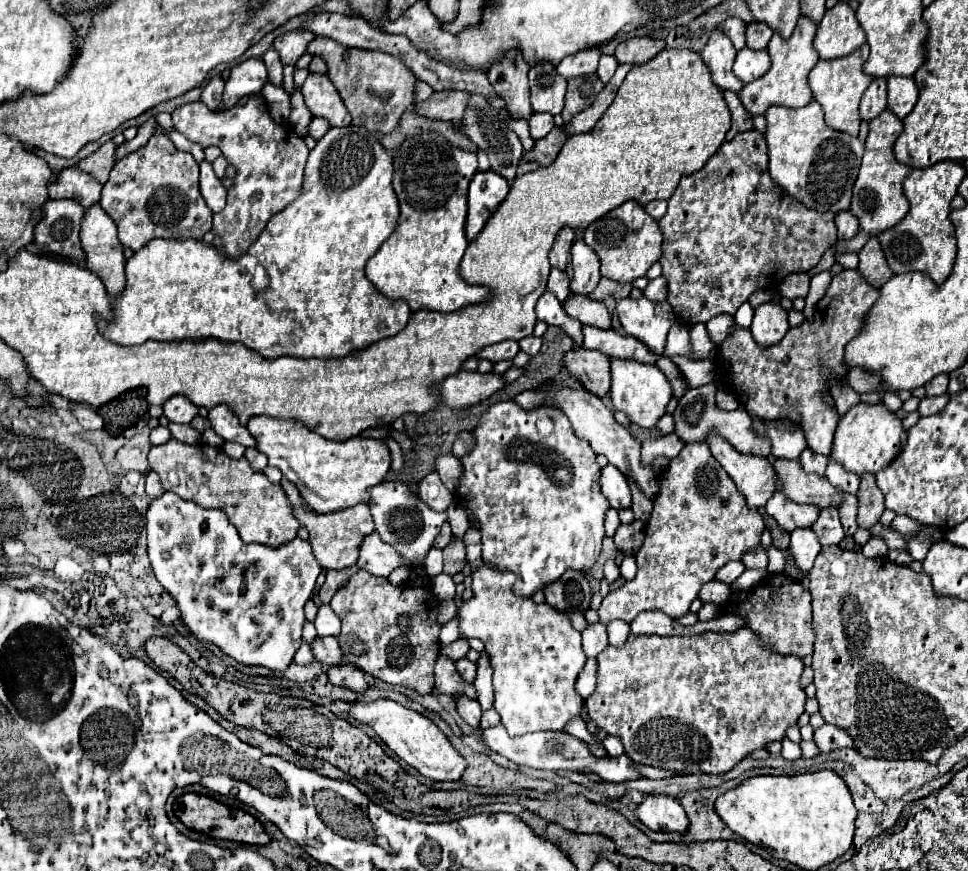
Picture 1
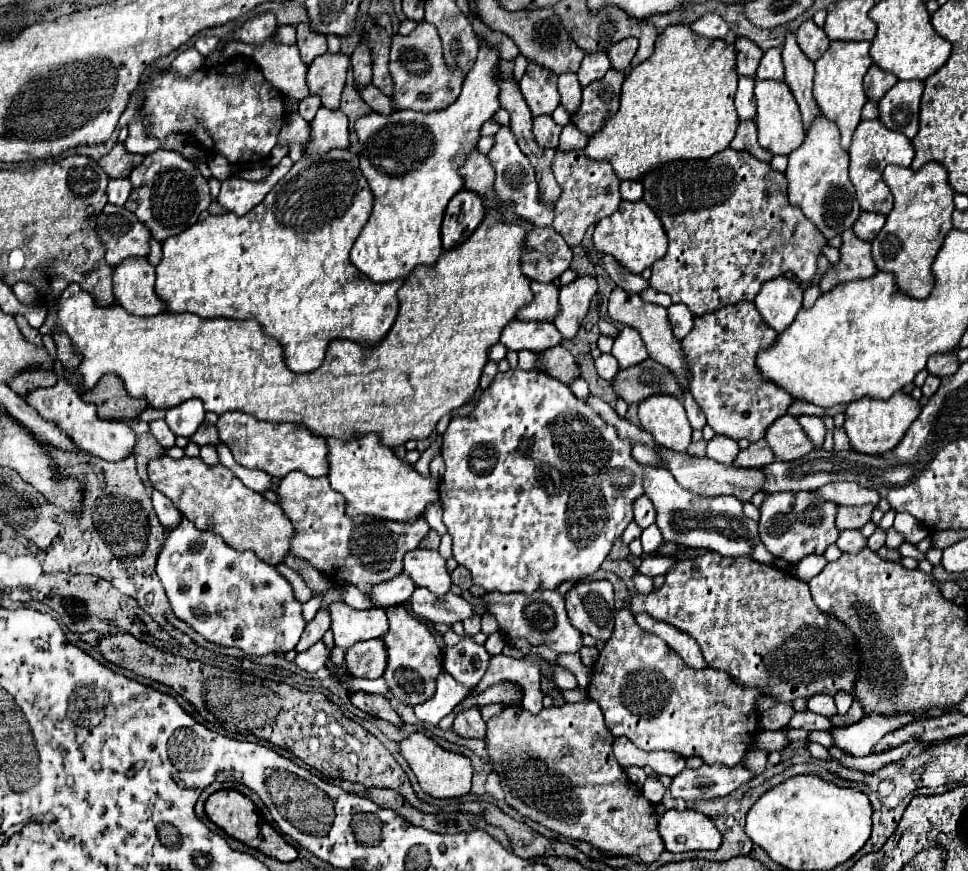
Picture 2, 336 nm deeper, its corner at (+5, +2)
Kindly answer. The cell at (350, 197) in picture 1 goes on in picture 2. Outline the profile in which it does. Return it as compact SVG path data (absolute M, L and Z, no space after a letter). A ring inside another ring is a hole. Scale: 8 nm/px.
M334 148L326 154L316 154L316 156L304 156L300 158L292 170L266 194L266 198L254 206L248 214L244 216L236 216L236 214L222 214L222 216L208 216L204 222L196 222L194 226L186 228L184 232L180 232L178 236L168 238L166 242L162 242L162 260L156 266L156 296L166 304L166 312L190 312L190 314L198 314L202 318L214 318L214 316L226 316L232 320L256 320L260 322L260 328L266 336L276 338L282 348L284 348L284 356L286 362L292 370L298 368L298 372L312 372L316 370L322 360L324 360L324 352L328 348L328 344L336 338L348 338L354 342L362 342L368 346L374 346L382 340L382 336L388 334L388 330L392 328L394 320L396 320L396 310L398 310L398 300L396 300L396 290L402 286L404 280L392 280L390 284L376 284L370 278L366 278L366 274L358 272L358 268L350 262L350 248L354 244L354 240L360 234L360 228L368 222L368 216L374 208L374 196L372 190L366 182L366 178L360 172L360 160L358 154L350 152L350 150L342 150L342 148Z

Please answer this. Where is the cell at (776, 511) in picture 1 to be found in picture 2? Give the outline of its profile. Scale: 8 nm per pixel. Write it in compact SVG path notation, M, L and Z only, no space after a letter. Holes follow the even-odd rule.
M774 492L768 494L760 506L760 538L768 552L790 564L796 564L806 554L822 554L826 546L834 544L838 538L838 528L834 524L836 504L826 500L814 500L810 492Z

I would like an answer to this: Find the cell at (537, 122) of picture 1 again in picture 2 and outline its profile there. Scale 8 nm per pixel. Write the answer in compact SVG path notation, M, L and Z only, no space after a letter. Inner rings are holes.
M538 116L534 118L534 136L540 148L556 148L560 138L562 126L558 126L552 116Z

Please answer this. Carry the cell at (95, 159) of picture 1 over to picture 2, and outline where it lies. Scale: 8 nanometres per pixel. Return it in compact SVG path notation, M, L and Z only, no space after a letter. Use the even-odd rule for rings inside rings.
M116 142L112 152L102 156L98 160L98 164L106 170L106 174L110 178L128 178L130 176L130 168L138 166L142 162L142 158L144 158L142 154L128 154L124 142Z

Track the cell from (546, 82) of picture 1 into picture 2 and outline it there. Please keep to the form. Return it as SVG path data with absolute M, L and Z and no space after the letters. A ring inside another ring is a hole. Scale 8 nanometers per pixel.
M528 62L528 68L520 80L520 90L534 118L542 114L552 114L560 104L556 74L534 62Z

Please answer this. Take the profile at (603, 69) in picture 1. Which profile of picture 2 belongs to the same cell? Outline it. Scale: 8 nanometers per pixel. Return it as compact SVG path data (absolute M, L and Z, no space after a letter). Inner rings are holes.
M586 52L578 70L578 80L582 86L588 86L590 82L602 78L608 70L610 70L610 60L606 52Z

